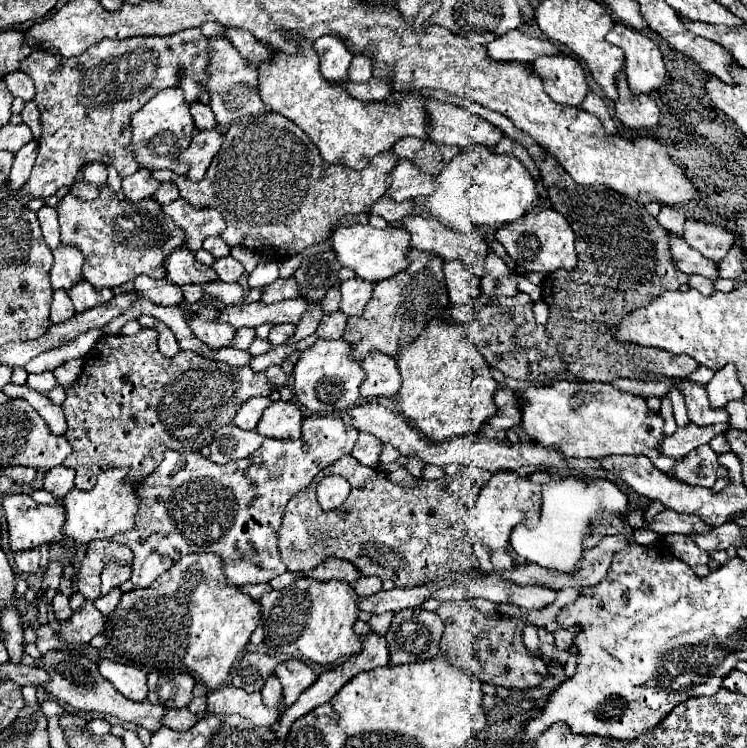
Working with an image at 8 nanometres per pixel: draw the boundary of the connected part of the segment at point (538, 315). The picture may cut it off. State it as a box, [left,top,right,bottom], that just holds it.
[533,300,549,324]

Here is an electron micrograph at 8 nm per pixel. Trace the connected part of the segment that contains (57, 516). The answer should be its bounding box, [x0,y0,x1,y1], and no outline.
[3,494,67,550]

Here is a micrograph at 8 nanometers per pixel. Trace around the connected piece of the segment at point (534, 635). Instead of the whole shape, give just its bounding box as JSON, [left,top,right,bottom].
[522,618,538,655]

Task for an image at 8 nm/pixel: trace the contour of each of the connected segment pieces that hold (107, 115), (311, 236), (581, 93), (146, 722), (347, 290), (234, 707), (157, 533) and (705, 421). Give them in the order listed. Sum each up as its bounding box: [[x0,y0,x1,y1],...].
[[21,28,207,198],[151,114,399,260],[531,54,589,108],[37,650,165,732],[339,278,373,316],[209,686,281,728],[113,416,357,588],[673,380,729,426]]

